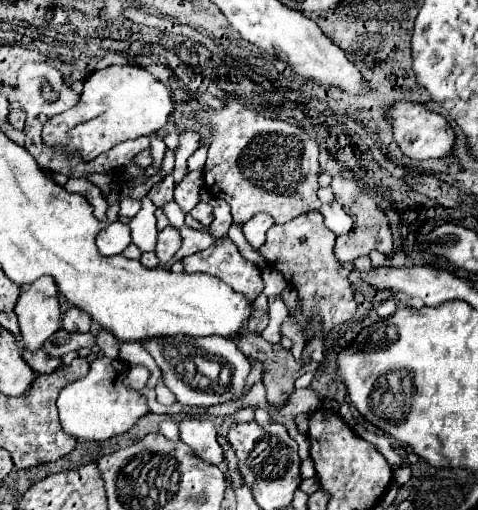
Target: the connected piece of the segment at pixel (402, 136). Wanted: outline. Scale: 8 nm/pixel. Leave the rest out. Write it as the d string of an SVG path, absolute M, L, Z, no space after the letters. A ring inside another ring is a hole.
M410 101L394 103L394 107L386 111L386 119L392 123L394 139L400 145L402 153L412 159L420 159L420 161L438 159L438 157L446 157L452 149L454 131L450 129L448 121L442 115L424 109L424 105L420 103L410 103Z

